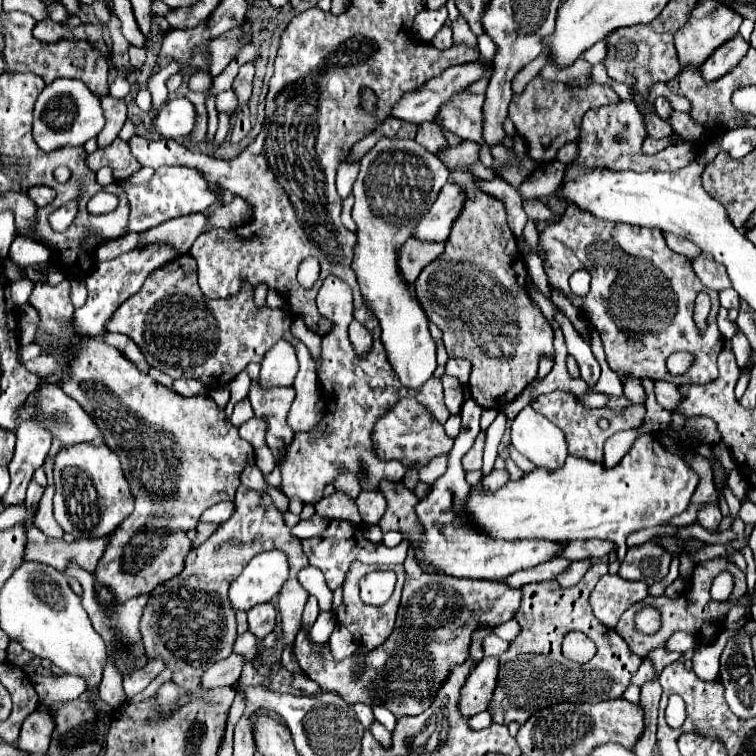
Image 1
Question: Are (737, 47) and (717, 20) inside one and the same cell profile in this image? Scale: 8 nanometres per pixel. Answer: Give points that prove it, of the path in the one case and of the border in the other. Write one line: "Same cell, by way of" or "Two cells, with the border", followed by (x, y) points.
Two cells, with the border (701, 66), (711, 56), (711, 53), (715, 52), (715, 49), (722, 47), (727, 41), (731, 40), (731, 37), (734, 37), (739, 32)

